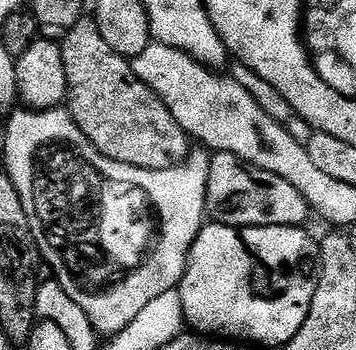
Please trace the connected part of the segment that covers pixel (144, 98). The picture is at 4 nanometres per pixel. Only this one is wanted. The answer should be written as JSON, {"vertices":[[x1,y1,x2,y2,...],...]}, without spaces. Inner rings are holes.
{"vertices":[[93,19,78,21,60,44,68,79,68,111,97,152,108,155,108,159,132,163,132,167,145,169,175,169,185,163,192,152,191,138,180,127,180,123,176,123,165,103,134,74,129,60,104,43,104,35,100,35]]}

